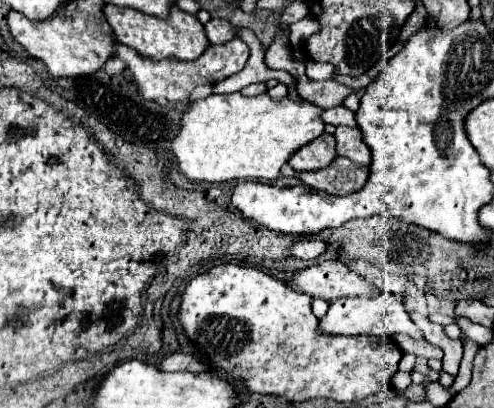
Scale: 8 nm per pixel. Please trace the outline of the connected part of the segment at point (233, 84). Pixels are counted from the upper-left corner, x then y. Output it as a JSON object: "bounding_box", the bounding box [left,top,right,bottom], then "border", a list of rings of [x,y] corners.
{"bounding_box":[212,27,296,97],"border":[[[236,27],[236,33],[238,33],[240,39],[244,39],[244,41],[248,43],[248,47],[250,47],[250,57],[248,57],[248,61],[246,61],[246,67],[244,67],[240,73],[236,73],[236,75],[232,75],[232,77],[228,77],[228,79],[216,83],[216,85],[212,87],[212,93],[234,93],[234,91],[240,91],[242,87],[246,87],[246,85],[250,85],[250,83],[260,83],[260,81],[278,79],[280,83],[284,83],[284,85],[288,87],[290,95],[296,97],[296,89],[292,87],[292,77],[290,77],[288,73],[284,73],[284,71],[268,69],[268,65],[266,65],[266,61],[264,61],[264,53],[266,53],[266,51],[264,51],[260,39],[252,33],[252,29]]]}

